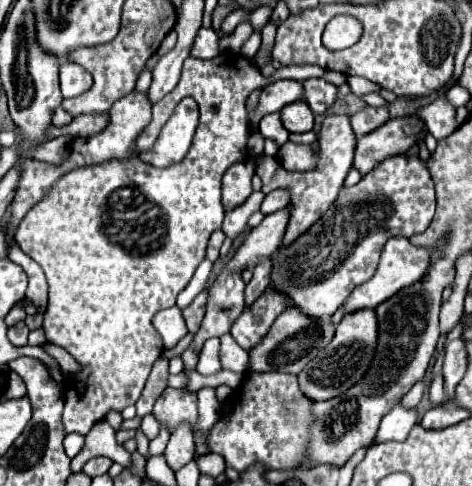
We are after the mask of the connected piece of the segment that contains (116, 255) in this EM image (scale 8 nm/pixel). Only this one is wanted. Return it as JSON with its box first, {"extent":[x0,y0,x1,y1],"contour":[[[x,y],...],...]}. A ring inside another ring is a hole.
{"extent":[16,53,324,435],"contour":[[[220,53],[214,59],[196,59],[188,57],[184,61],[182,77],[172,93],[168,93],[162,101],[152,107],[152,121],[136,139],[136,151],[132,159],[120,161],[104,161],[98,165],[76,167],[64,177],[60,177],[50,191],[26,213],[18,231],[16,243],[20,249],[32,257],[44,271],[48,281],[48,307],[44,311],[42,329],[46,339],[54,345],[64,347],[78,363],[80,371],[76,375],[68,375],[62,383],[64,387],[64,413],[62,425],[64,435],[80,433],[88,435],[88,431],[106,419],[108,411],[122,411],[128,405],[134,405],[144,389],[144,383],[150,375],[154,361],[162,353],[162,337],[152,325],[152,317],[176,305],[178,293],[190,283],[196,267],[206,255],[206,243],[210,235],[220,229],[224,221],[224,207],[220,197],[220,185],[224,171],[246,157],[246,141],[250,137],[246,99],[252,91],[264,89],[266,85],[280,79],[296,79],[306,81],[310,77],[322,77],[324,69],[318,65],[288,65],[276,69],[270,77],[264,77],[262,71],[240,53]],[[192,97],[200,107],[200,125],[194,135],[192,147],[188,155],[178,165],[170,165],[166,169],[152,169],[144,163],[138,153],[150,149],[164,127],[166,119],[174,113],[180,99]],[[120,189],[130,189],[132,193],[142,195],[112,195]],[[126,243],[140,243],[136,247],[146,249],[146,253],[128,251]]]}

